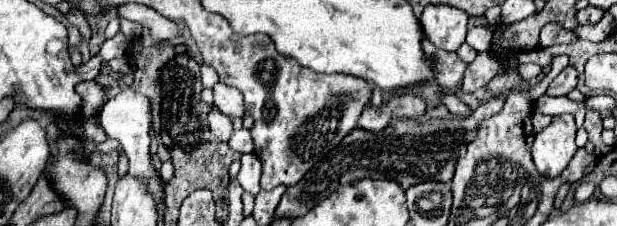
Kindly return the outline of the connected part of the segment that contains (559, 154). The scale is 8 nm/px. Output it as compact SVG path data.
M558 115L544 131L536 133L532 157L540 175L548 179L560 177L560 173L566 169L566 165L578 151L574 135L574 115Z

